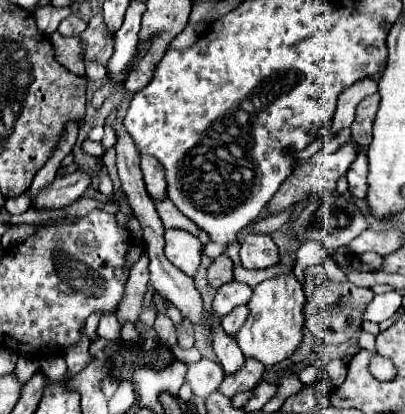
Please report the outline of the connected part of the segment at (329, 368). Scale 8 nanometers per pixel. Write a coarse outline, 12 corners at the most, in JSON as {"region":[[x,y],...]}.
{"region":[[331,360],[325,374],[333,386],[341,386],[347,366],[341,360]]}

